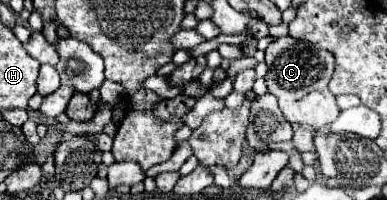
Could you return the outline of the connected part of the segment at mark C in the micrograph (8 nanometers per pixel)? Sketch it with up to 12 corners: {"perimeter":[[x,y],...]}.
{"perimeter":[[280,37],[266,49],[268,91],[290,123],[340,115],[334,55]]}

